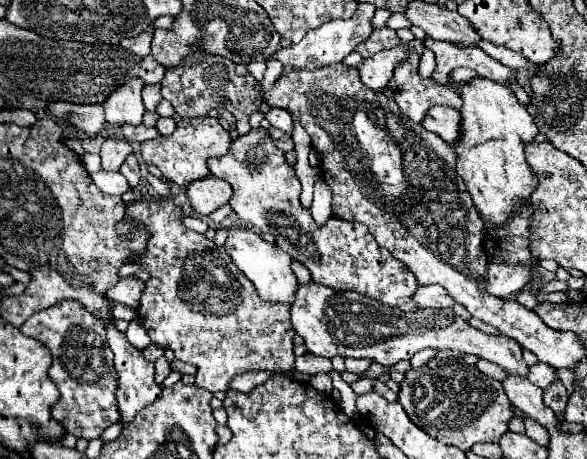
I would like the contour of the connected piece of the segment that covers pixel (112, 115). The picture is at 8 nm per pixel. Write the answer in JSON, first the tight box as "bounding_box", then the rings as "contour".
{"bounding_box":[103,80,145,126],"contour":[[[131,80],[123,84],[119,90],[115,90],[103,104],[105,108],[105,122],[109,126],[125,126],[125,124],[141,124],[141,118],[145,114],[143,102],[141,102],[141,80]]]}

